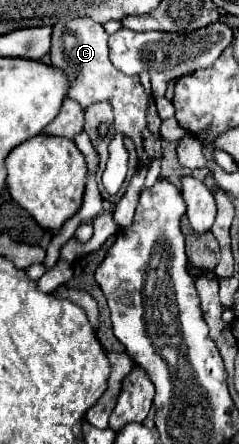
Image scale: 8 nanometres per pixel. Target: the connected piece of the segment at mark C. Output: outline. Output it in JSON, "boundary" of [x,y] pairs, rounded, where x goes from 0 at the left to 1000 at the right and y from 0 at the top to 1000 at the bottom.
{"boundary":[[[372,38],[238,47],[222,61],[222,106],[213,106],[213,142],[272,160],[289,173],[289,205],[280,218],[314,223],[347,245],[406,227],[448,227],[481,255],[481,291],[515,295],[531,309],[556,313],[573,354],[590,372],[623,372],[657,358],[682,358],[674,313],[615,291],[615,255],[623,255],[623,214],[590,196],[582,173],[531,173],[473,151],[456,133],[448,106],[448,74],[431,56],[397,52]]]}

